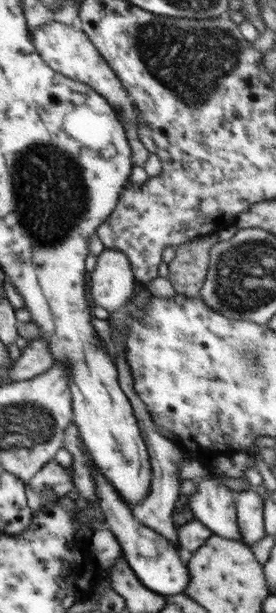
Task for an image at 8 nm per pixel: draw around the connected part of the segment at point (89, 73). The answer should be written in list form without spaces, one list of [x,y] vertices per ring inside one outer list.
[[[53,21],[39,27],[31,33],[31,39],[41,58],[55,71],[63,76],[79,80],[88,84],[97,95],[105,97],[112,106],[117,106],[129,120],[133,130],[138,130],[136,110],[132,100],[128,97],[123,83],[117,78],[108,62],[101,56],[97,47],[89,40],[82,30],[75,30],[71,25]]]

